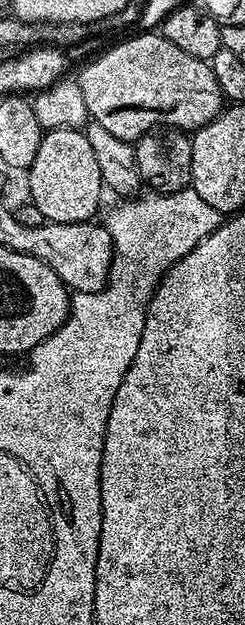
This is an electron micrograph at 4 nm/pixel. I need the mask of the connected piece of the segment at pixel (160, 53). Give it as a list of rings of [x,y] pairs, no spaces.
[[[153,33],[153,35],[136,35],[133,39],[124,39],[121,43],[114,44],[109,51],[104,51],[97,59],[90,60],[78,72],[78,78],[82,85],[82,94],[86,96],[86,109],[88,110],[91,122],[104,126],[110,133],[114,133],[114,137],[129,141],[141,139],[143,135],[149,134],[153,129],[160,128],[175,129],[185,133],[195,132],[196,128],[210,122],[226,103],[224,95],[220,92],[218,81],[212,72],[211,62],[199,59],[198,57],[190,57],[190,53],[182,53],[182,49],[178,49],[178,45],[170,45],[170,41],[166,41],[164,36],[159,33]]]

